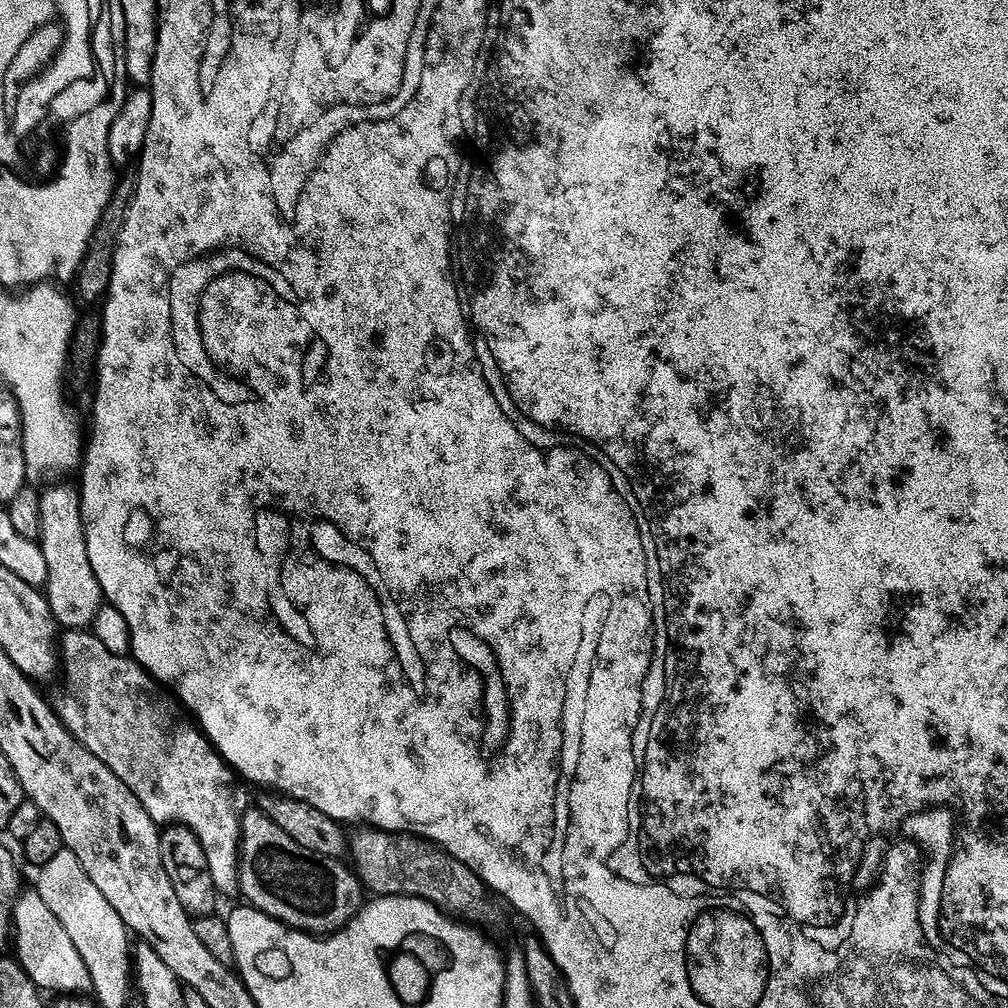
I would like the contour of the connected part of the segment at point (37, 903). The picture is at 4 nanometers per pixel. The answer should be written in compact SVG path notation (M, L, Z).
M34 888L25 889L17 897L13 904L10 928L14 933L14 948L16 944L14 959L37 988L60 992L56 994L84 994L91 989L90 974L86 970L86 962L82 962L82 954L74 950L70 934L66 934L62 922L58 922Z

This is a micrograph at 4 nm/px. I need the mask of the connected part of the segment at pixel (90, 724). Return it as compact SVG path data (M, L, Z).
M69 628L59 637L58 656L62 661L62 672L64 668L64 689L57 694L56 700L54 699L56 717L64 723L66 730L70 730L70 734L75 740L82 742L82 746L86 746L86 750L90 750L90 754L94 754L94 758L98 758L98 762L106 762L106 766L110 766L110 770L114 770L114 774L118 774L118 778L122 778L122 782L126 782L126 786L130 786L130 794L134 794L134 798L138 798L138 802L142 802L146 814L150 814L150 818L155 824L158 826L184 824L194 833L198 842L202 842L202 850L206 854L206 862L210 866L210 874L214 878L217 893L224 895L225 892L226 895L235 897L240 886L240 823L244 817L244 811L250 807L250 800L244 793L245 785L228 767L226 761L216 753L211 742L200 731L196 721L181 707L171 691L160 685L139 662L132 659L131 655L110 654L110 650L106 650L106 646L102 646L102 642L98 642L98 638L92 631L83 628Z

